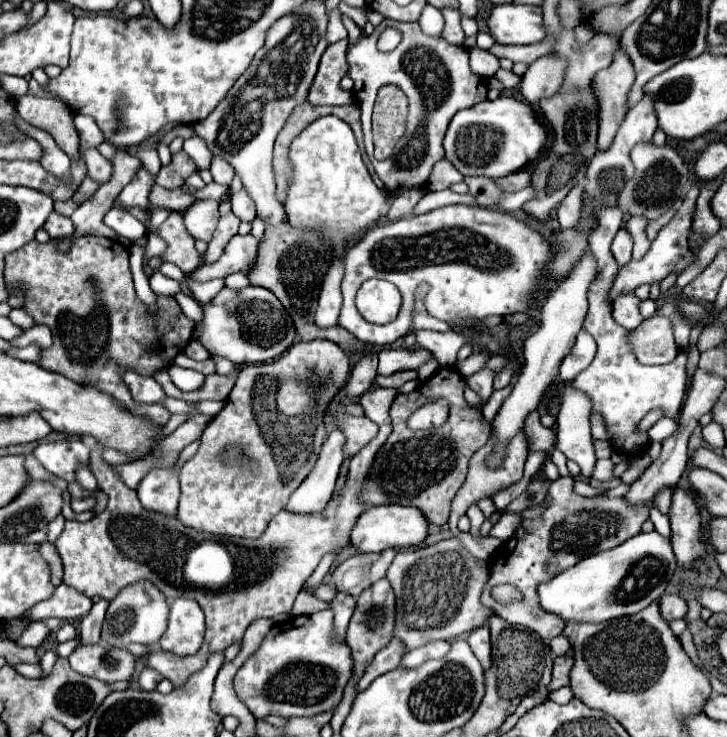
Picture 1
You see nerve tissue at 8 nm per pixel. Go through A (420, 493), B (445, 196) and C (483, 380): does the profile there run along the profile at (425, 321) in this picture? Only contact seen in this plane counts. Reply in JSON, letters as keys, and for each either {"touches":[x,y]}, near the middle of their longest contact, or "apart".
{"A":"apart","B":"apart","C":"apart"}

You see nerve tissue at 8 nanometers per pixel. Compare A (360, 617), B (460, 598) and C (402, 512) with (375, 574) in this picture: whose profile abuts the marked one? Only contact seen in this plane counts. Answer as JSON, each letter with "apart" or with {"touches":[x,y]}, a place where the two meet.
{"A":{"touches":[370,585]},"B":{"touches":[390,563]},"C":{"touches":[380,551]}}

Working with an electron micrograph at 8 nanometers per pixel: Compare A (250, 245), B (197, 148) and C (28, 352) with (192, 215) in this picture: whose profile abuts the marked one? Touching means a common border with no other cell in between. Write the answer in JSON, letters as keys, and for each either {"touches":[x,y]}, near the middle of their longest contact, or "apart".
{"A":"apart","B":"apart","C":"apart"}

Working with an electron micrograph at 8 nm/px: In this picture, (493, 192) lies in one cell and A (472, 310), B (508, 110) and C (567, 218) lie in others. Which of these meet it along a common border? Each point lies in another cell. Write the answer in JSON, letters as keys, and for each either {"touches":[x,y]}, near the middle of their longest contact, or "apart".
{"A":{"touches":[486,207]},"B":{"touches":[480,176]},"C":"apart"}

